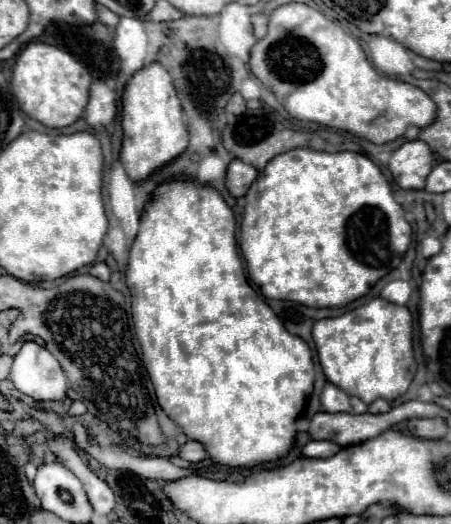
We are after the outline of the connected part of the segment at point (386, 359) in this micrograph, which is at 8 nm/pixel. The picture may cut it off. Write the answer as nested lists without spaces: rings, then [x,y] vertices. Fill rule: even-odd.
[[[377,297],[339,317],[317,321],[313,341],[325,377],[369,405],[375,399],[393,401],[409,389],[415,375],[411,331],[409,309]]]

